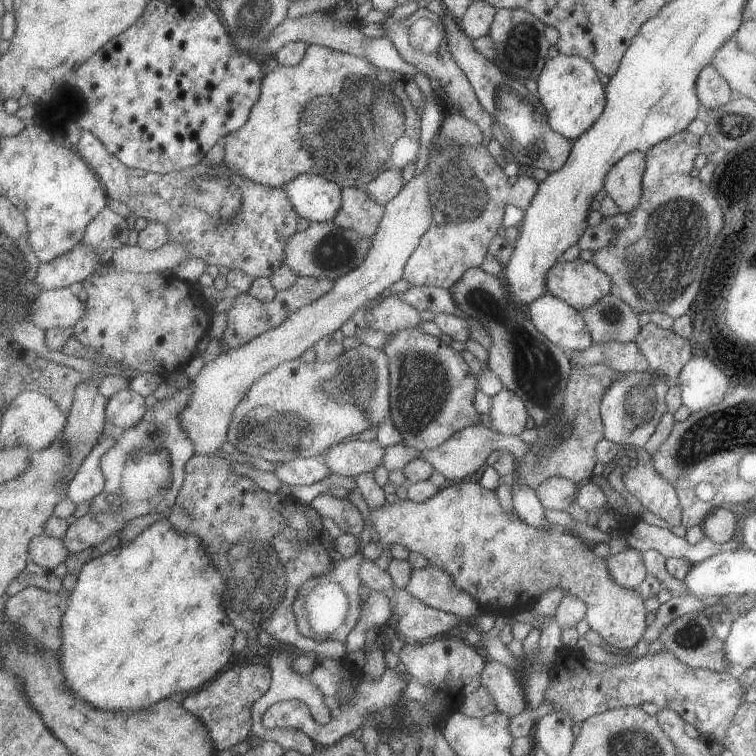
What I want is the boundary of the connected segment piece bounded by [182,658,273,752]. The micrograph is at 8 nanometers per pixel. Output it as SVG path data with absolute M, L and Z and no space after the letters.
M236 659L233 668L223 672L216 680L207 684L207 688L199 690L187 697L182 704L201 718L205 728L209 728L209 736L213 736L217 752L231 748L252 734L253 706L272 687L272 669L266 660L241 660Z

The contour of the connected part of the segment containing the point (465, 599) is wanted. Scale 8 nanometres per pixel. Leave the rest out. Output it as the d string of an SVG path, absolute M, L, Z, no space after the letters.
M430 564L422 569L415 568L406 590L429 607L457 614L465 619L475 618L483 613L473 594L461 590L447 568L443 570Z

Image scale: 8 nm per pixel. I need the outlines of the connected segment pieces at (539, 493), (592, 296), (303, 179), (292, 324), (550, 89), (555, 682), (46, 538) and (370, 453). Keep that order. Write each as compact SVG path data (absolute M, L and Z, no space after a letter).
M549 476L539 487L535 488L534 494L541 502L543 509L564 511L569 504L574 502L577 488L578 484L571 480L559 476Z
M578 257L560 259L549 268L547 290L579 312L589 308L601 296L614 293L608 276L590 261L585 262Z
M301 174L285 184L284 190L300 217L311 222L335 221L343 205L343 189L322 175Z
M427 166L404 186L396 199L387 204L380 231L374 236L373 247L360 268L335 281L331 292L314 304L293 312L281 326L261 334L240 348L229 349L207 363L193 380L191 406L179 414L181 426L195 444L196 455L210 455L222 450L223 444L229 441L233 412L236 412L237 406L248 396L257 380L273 372L277 366L299 358L308 348L314 348L319 340L340 330L361 307L366 307L377 296L384 297L390 286L403 279L408 261L432 223L433 202L429 194Z
M557 54L545 62L544 71L537 76L537 98L545 109L547 126L572 142L584 135L605 106L605 88L599 82L597 70L583 56Z
M561 648L548 676L549 683L542 703L549 702L552 710L569 712L574 722L582 722L613 708L640 706L643 702L649 702L658 709L675 712L685 723L695 728L700 738L717 743L725 738L737 708L744 702L746 690L736 680L736 673L691 669L679 663L667 650L644 655L623 666L609 666L589 662L576 649Z
M49 533L38 535L30 544L31 561L38 566L55 570L61 563L66 563L71 556L69 548L65 548L63 540Z
M377 439L370 442L361 440L341 442L327 448L321 459L339 476L357 478L368 475L384 465L385 448Z

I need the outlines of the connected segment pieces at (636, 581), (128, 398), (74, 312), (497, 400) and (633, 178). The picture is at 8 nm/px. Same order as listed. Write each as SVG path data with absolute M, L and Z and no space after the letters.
M630 547L610 555L604 562L611 580L621 588L637 590L647 574L641 552Z
M131 387L117 392L108 400L106 407L107 421L123 429L123 432L138 426L147 412L145 398Z
M75 287L41 291L33 304L33 312L29 314L29 322L45 331L49 328L75 328L89 310L87 302L81 302L76 293Z
M503 388L493 398L493 410L490 412L493 428L499 430L501 435L519 436L525 429L528 408L521 401L521 396L511 392L509 388Z
M634 151L617 160L605 174L602 189L613 200L619 213L631 212L639 204L644 169L644 154Z

